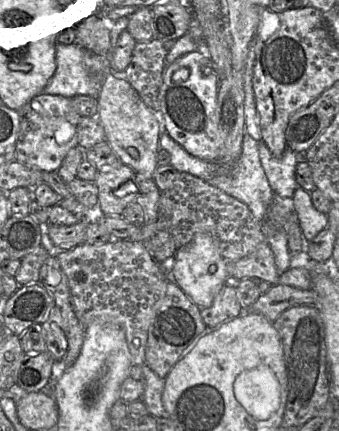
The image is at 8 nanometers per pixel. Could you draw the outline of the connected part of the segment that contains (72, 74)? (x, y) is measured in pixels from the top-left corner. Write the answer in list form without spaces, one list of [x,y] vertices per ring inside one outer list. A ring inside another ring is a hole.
[[[75,38],[55,39],[56,69],[41,93],[72,98],[75,95],[98,97],[107,72],[110,72],[108,54],[95,54],[84,49]]]

